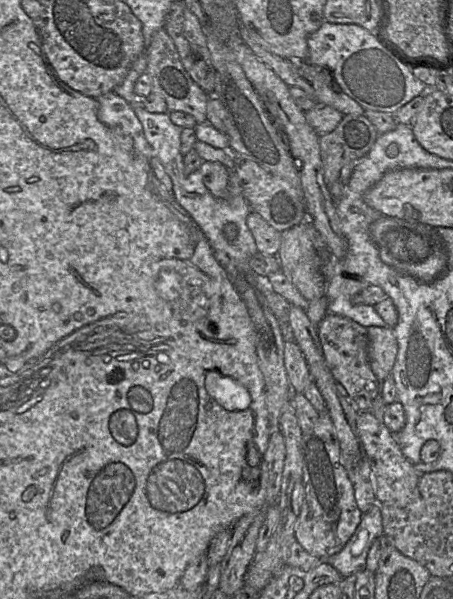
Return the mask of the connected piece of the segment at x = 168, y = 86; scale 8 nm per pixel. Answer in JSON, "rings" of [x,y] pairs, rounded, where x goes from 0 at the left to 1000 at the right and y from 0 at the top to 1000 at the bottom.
{"rings":[[[358,47],[336,60],[325,80],[325,114],[320,122],[336,130],[336,154],[355,159],[371,179],[371,185],[400,185],[424,192],[437,207],[457,204],[457,170],[461,157],[444,149],[408,117],[386,72]]]}

